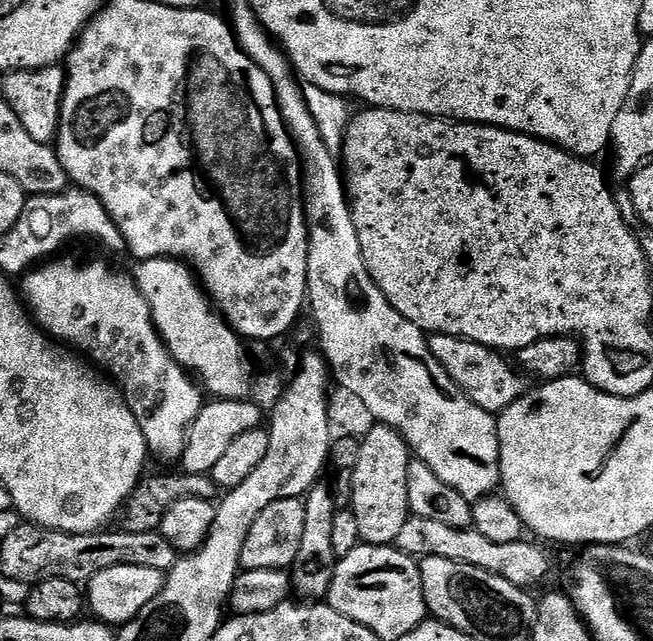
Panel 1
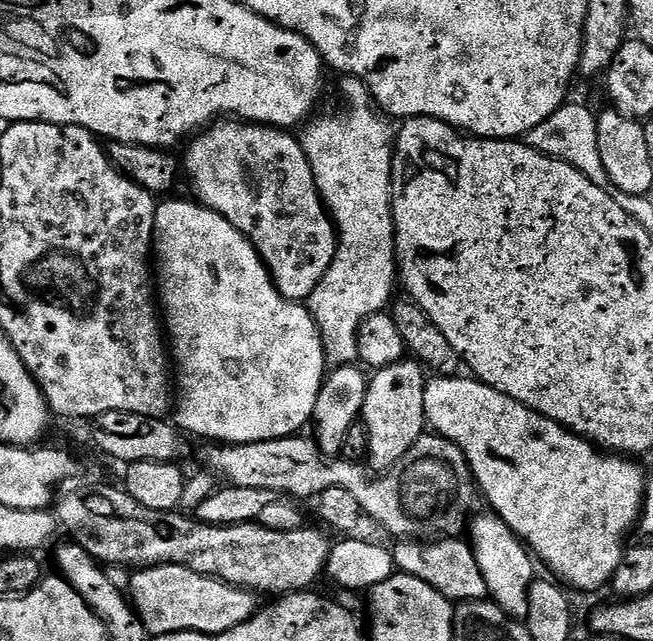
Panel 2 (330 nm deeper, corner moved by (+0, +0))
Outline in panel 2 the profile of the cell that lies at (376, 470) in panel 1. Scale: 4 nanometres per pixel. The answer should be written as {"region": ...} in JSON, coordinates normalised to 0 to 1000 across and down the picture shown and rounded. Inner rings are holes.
{"region":[[[619,559],[611,568],[583,574],[565,591],[564,613],[554,644],[554,661],[564,666],[564,711],[570,716],[568,729],[576,733],[600,733],[613,722],[613,716],[631,700],[634,690],[651,679],[652,657],[649,652],[649,602],[652,580],[636,560]]]}

